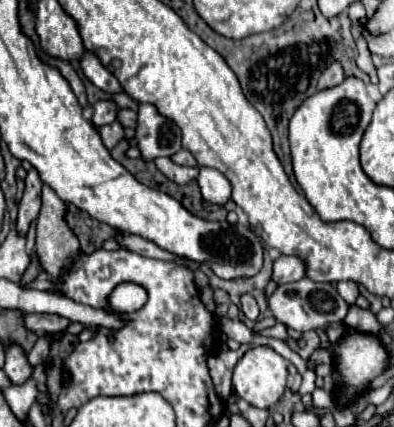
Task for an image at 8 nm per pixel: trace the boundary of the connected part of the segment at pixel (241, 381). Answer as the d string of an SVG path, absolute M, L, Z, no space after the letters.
M252 347L234 369L236 393L258 409L276 405L286 389L286 361L270 347Z

